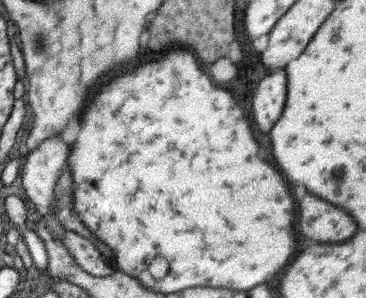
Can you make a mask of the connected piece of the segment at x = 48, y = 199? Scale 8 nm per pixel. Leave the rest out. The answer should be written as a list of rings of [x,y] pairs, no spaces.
[[[47,136],[47,139],[39,146],[35,146],[35,150],[29,150],[21,168],[21,186],[25,190],[25,196],[34,204],[37,214],[45,222],[45,228],[51,232],[53,240],[59,240],[63,243],[65,229],[61,227],[61,223],[57,219],[57,205],[53,199],[53,188],[55,188],[59,174],[65,169],[67,146],[57,136],[51,136],[51,138]]]

